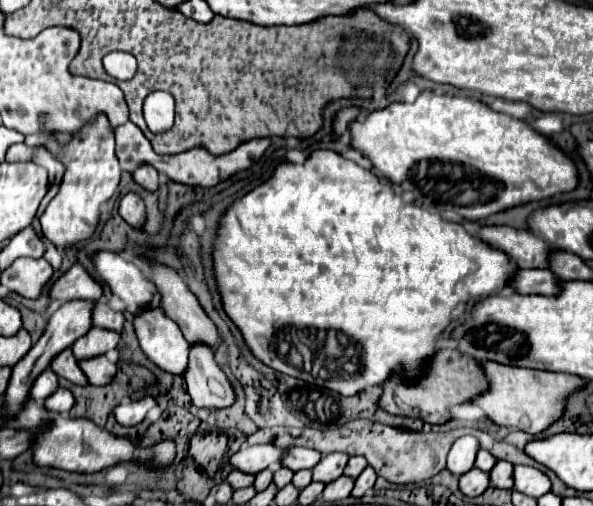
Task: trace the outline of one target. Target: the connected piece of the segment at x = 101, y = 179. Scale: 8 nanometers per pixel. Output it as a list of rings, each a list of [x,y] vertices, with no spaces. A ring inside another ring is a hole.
[[[99,115],[95,123],[83,127],[83,131],[75,133],[73,139],[59,147],[55,141],[47,143],[47,149],[63,161],[67,167],[63,183],[59,187],[59,193],[51,199],[47,205],[45,213],[39,217],[41,221],[41,231],[45,239],[49,239],[55,247],[73,247],[79,241],[89,239],[97,225],[99,225],[99,215],[101,215],[101,205],[117,191],[119,177],[121,177],[121,167],[115,157],[115,137],[113,131],[107,123],[105,115]]]

